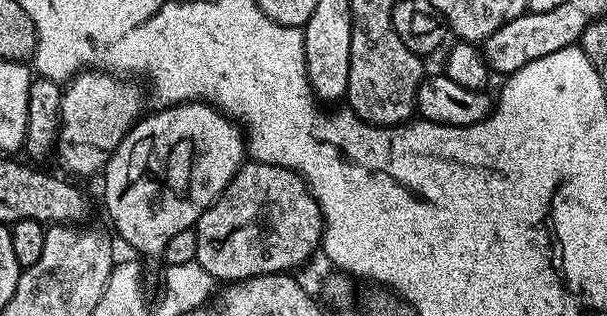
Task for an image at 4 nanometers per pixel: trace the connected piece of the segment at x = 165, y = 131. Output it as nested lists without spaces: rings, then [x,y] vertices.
[[[185,101],[181,105],[158,110],[158,113],[150,117],[142,116],[138,120],[103,170],[105,209],[118,235],[131,248],[138,249],[142,258],[160,258],[164,254],[165,244],[174,235],[194,228],[203,211],[213,206],[247,161],[247,137],[242,126],[232,117],[225,116],[216,105],[204,101]]]

